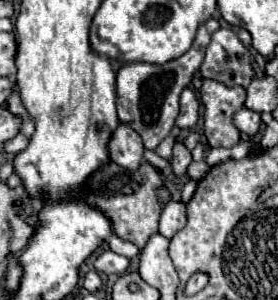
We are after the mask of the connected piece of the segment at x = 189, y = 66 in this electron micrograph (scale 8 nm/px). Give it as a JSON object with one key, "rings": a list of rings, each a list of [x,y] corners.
{"rings":[[[209,19],[203,23],[197,31],[197,37],[191,45],[191,49],[173,59],[165,65],[151,65],[151,63],[125,63],[117,71],[117,115],[119,121],[135,129],[147,149],[155,149],[167,135],[171,135],[171,129],[175,125],[175,117],[179,115],[179,95],[181,91],[191,83],[193,73],[201,67],[205,57],[205,47],[211,41],[211,33],[219,29],[217,19]]]}

